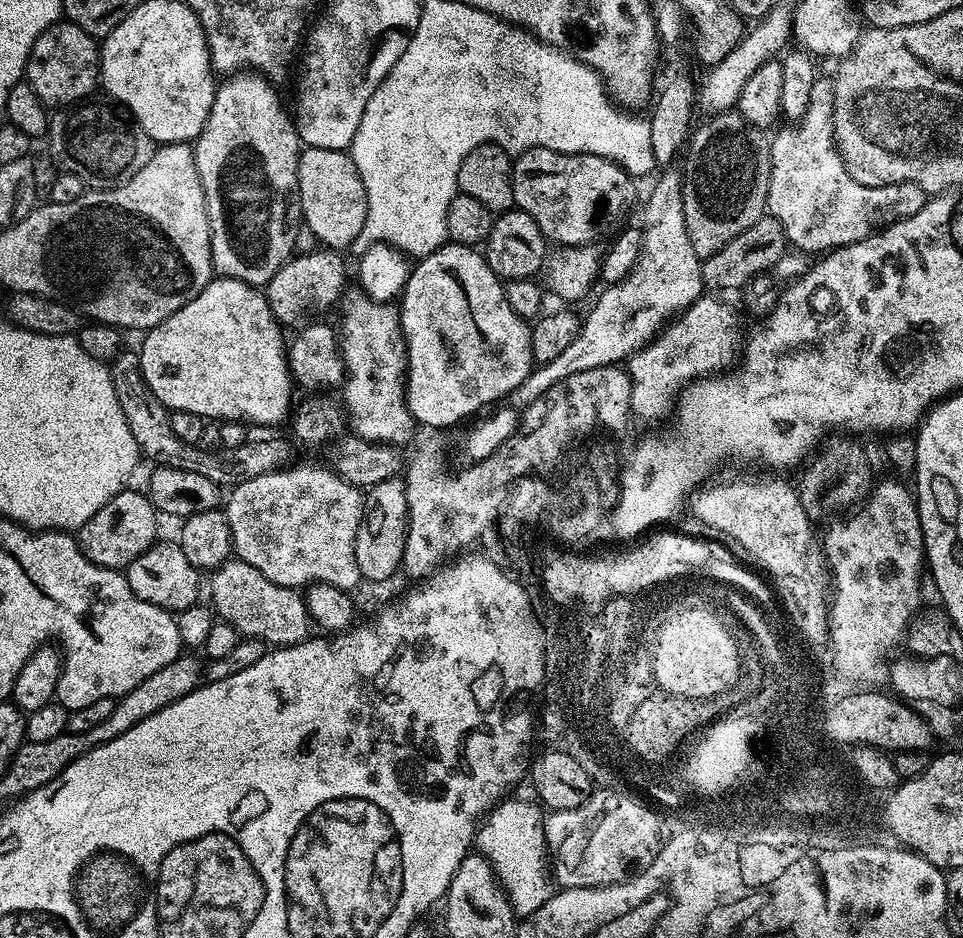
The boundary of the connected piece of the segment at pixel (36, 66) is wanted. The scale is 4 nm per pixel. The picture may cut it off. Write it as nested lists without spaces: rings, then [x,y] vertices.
[[[51,24],[34,42],[24,68],[26,82],[49,109],[63,109],[87,101],[100,84],[100,50],[97,37],[86,34],[76,24]]]

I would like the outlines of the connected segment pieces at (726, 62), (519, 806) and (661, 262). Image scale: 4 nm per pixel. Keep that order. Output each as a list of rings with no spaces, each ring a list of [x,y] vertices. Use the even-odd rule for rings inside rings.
[[[777,3],[765,14],[759,22],[745,31],[744,36],[734,46],[734,50],[722,62],[711,65],[707,69],[708,77],[705,78],[704,84],[698,88],[698,104],[701,109],[705,108],[705,113],[715,114],[717,112],[727,112],[735,109],[738,98],[742,94],[742,86],[766,62],[777,59],[789,47],[792,35],[792,16],[793,9],[784,4]]]
[[[508,798],[497,804],[479,825],[474,844],[479,855],[487,858],[517,917],[532,916],[548,901],[550,880],[546,875],[544,825],[541,809],[535,803]]]
[[[672,170],[661,171],[664,173],[661,174],[660,181],[649,190],[648,201],[644,204],[641,254],[636,268],[620,283],[609,284],[604,288],[605,292],[597,298],[588,317],[583,317],[578,338],[574,338],[574,342],[566,346],[563,354],[533,367],[531,374],[512,391],[510,403],[516,410],[497,407],[493,416],[481,415],[467,425],[469,428],[460,440],[460,452],[470,460],[468,462],[484,461],[502,447],[516,430],[517,410],[536,403],[553,386],[562,382],[562,378],[570,378],[570,374],[578,374],[581,370],[594,370],[607,364],[619,365],[627,361],[669,320],[679,316],[684,309],[700,299],[705,291],[704,280],[700,277],[702,257],[694,254],[694,246],[690,246],[690,234],[686,234],[684,182],[679,171],[668,171]]]

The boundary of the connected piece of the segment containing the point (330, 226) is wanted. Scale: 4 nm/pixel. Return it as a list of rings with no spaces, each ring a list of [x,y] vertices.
[[[305,147],[296,175],[296,200],[300,202],[305,229],[313,233],[317,243],[322,242],[323,247],[337,252],[352,246],[368,217],[366,190],[352,155],[347,151]]]

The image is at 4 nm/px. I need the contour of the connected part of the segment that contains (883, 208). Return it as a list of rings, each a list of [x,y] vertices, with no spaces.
[[[816,78],[805,114],[795,121],[794,126],[784,126],[788,128],[782,129],[770,140],[767,215],[773,216],[780,223],[784,236],[793,249],[801,248],[804,252],[816,252],[815,254],[827,254],[833,248],[864,240],[889,224],[910,218],[918,214],[918,210],[922,210],[926,199],[926,194],[916,184],[887,184],[871,188],[850,178],[844,160],[836,148],[836,141],[832,139],[833,87],[831,79]]]

